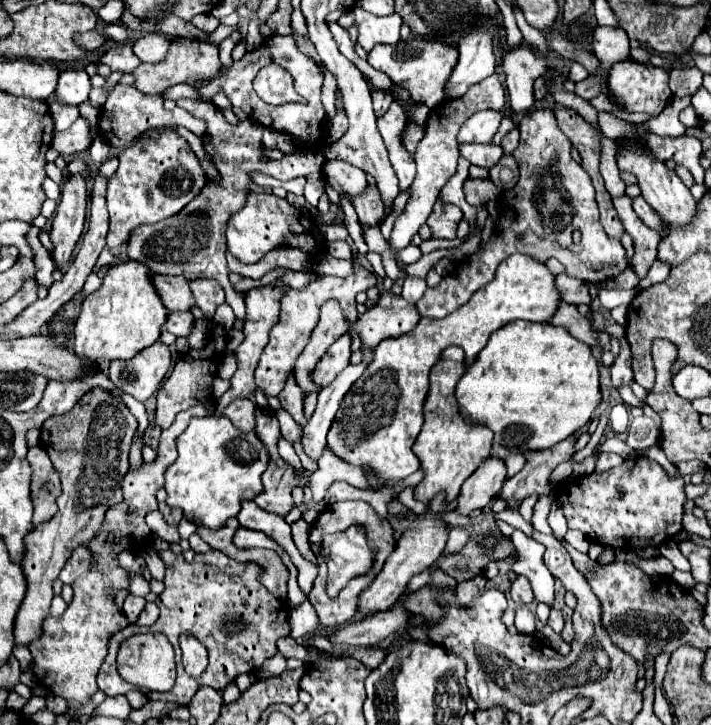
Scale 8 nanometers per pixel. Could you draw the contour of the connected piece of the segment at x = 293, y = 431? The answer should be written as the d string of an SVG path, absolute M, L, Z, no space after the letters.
M277 409L275 415L279 419L281 436L291 443L301 443L303 441L303 431L297 427L297 423L291 419L291 415L285 409Z

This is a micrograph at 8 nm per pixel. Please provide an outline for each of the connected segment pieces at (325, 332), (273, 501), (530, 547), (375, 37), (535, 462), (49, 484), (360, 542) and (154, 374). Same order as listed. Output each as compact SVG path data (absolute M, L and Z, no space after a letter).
M337 301L323 303L321 319L319 319L317 327L313 329L309 343L307 343L303 355L297 359L297 365L295 365L295 381L305 395L321 391L321 385L311 379L315 365L325 355L329 345L335 339L339 339L339 335L343 335L347 329L349 329L349 323L345 321L339 303Z
M275 459L263 473L263 485L263 493L259 493L253 501L265 511L285 517L295 507L293 489L307 489L311 481L305 471L297 471L287 461Z
M513 531L511 539L515 541L517 549L517 563L511 567L517 575L525 575L531 581L535 599L539 603L545 603L553 607L555 595L553 595L553 575L543 563L543 545L525 537L521 531Z
M355 7L353 13L355 13L355 23L359 25L357 43L367 53L379 43L393 45L399 41L399 27L401 27L403 19L397 13L387 15L387 17L375 17L361 7Z
M571 435L571 439L565 439L555 447L523 453L527 459L525 467L515 477L503 483L501 499L507 499L507 507L517 509L519 501L523 501L527 495L533 495L533 493L547 495L551 471L559 463L569 461L575 455L575 441L577 441L577 435Z
M29 447L27 459L33 467L33 483L31 483L31 499L35 505L33 525L39 525L51 519L57 511L55 499L61 495L59 473L55 471L47 451L43 451L41 447Z
M349 527L343 533L327 535L321 555L329 567L327 591L335 597L349 579L363 575L373 567L375 551L369 547L367 535L361 527Z
M155 341L129 361L111 361L107 377L123 393L145 403L161 385L171 367L169 347Z

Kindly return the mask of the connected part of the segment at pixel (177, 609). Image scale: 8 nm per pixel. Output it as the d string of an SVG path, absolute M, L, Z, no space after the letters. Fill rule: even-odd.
M171 549L159 551L159 557L161 561L165 561L165 567L167 567L167 573L163 579L165 591L155 601L159 607L159 619L151 627L125 627L123 631L113 635L109 643L109 655L105 663L101 665L99 679L97 679L99 689L107 697L125 695L127 691L135 689L127 685L123 679L119 679L115 657L117 657L119 645L137 633L163 633L169 639L173 637L171 643L175 647L175 659L177 659L177 681L173 689L167 693L153 693L147 689L141 689L141 691L149 699L169 699L181 705L187 705L201 685L223 689L237 675L255 673L267 659L271 659L277 653L277 645L275 645L277 639L289 635L289 609L281 599L273 597L259 583L259 575L261 575L259 565L239 563L219 551L197 553L193 563L187 563L183 553L173 553ZM181 633L195 635L209 651L207 671L199 679L189 677L181 665L181 651L177 651L177 645L179 645L177 639Z

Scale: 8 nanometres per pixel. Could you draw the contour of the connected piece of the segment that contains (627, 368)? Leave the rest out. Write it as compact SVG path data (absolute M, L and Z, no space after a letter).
M625 335L619 339L619 345L621 345L621 353L615 359L615 363L611 365L611 381L613 381L615 389L619 389L623 385L631 385L631 381L633 381L631 351L629 351L629 343L627 343Z

